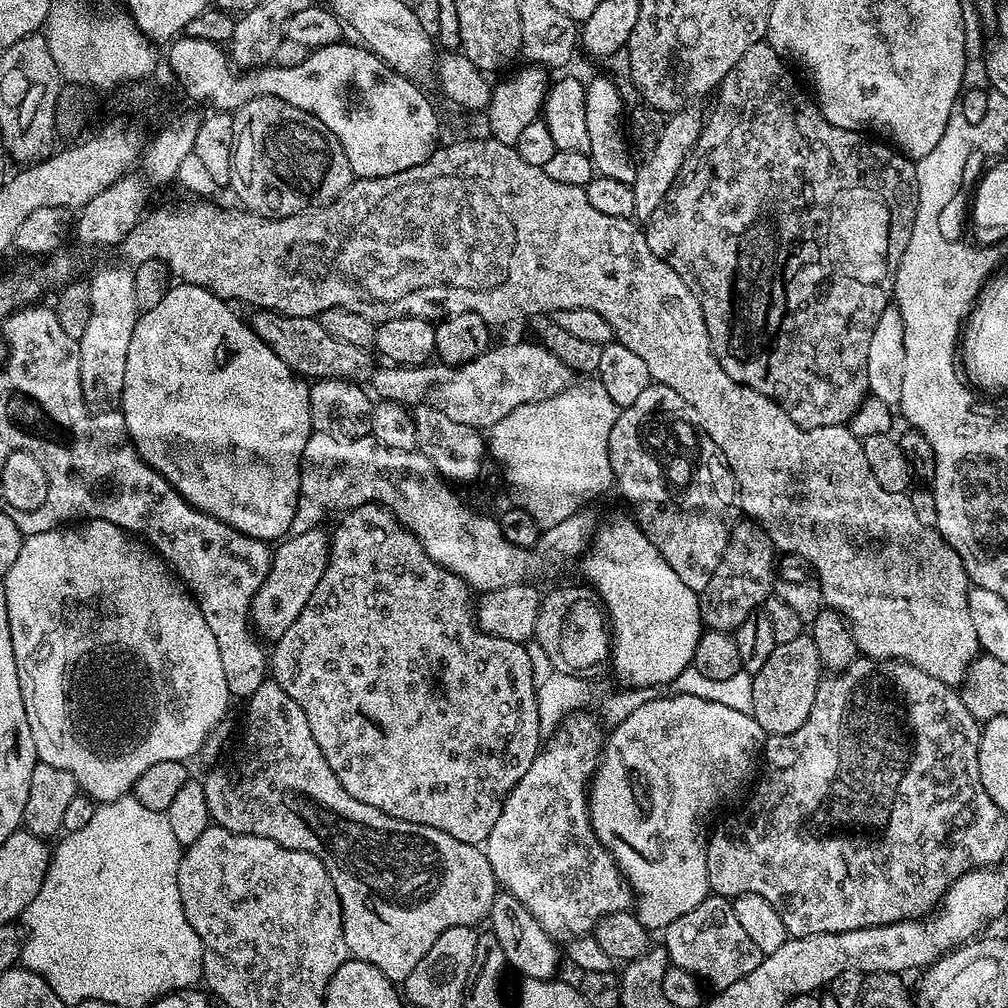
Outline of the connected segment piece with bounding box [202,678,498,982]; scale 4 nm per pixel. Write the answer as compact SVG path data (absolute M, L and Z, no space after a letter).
M265 678L262 686L258 686L258 690L254 690L254 694L247 697L246 704L248 704L248 713L244 716L244 744L238 745L225 764L210 769L208 777L203 777L202 780L206 790L206 806L211 823L231 832L270 838L283 848L314 853L326 866L334 882L334 890L340 899L344 915L344 937L349 957L362 962L370 962L370 966L382 970L382 974L386 974L386 978L390 981L403 982L410 974L410 970L414 970L414 966L418 966L418 962L426 958L426 953L430 951L430 946L434 946L434 942L438 942L438 934L442 934L442 930L450 930L450 926L480 926L480 923L488 920L490 910L494 906L498 885L494 870L488 861L488 853L483 847L458 842L458 838L450 838L450 834L442 834L442 830L434 830L430 826L394 818L346 794L342 782L338 782L334 770L330 770L330 762L326 762L322 750L318 750L318 742L314 742L314 734L310 734L310 722L306 722L306 714L302 714L302 706L298 706L298 702L294 702L294 698L290 698L290 694L286 694L286 690L282 690L282 686L278 686L275 680Z

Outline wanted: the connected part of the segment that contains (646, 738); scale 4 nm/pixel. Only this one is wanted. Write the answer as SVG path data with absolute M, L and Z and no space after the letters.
M690 694L671 695L660 696L657 700L656 697L649 698L646 703L635 708L627 718L611 729L612 733L609 734L608 740L606 736L603 741L602 751L596 761L596 770L592 773L588 785L588 821L592 823L594 834L600 839L602 846L606 846L608 853L615 858L620 873L634 893L634 912L649 930L667 928L670 922L682 918L682 914L690 914L690 910L694 910L694 906L701 904L710 895L708 838L710 829L717 819L716 811L723 804L730 803L735 796L742 795L741 797L743 797L745 795L746 789L753 783L754 773L757 771L766 739L762 726L758 726L756 719L749 713L742 710L730 710L730 706L722 706L722 702L710 702L702 698L694 698Z

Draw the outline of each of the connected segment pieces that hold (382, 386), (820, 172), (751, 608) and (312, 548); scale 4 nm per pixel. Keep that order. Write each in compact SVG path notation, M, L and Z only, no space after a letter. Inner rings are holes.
M540 342L500 344L497 348L495 345L477 360L459 366L425 362L411 366L389 363L384 367L388 368L380 368L376 372L380 400L397 400L399 404L409 406L434 406L434 410L442 410L442 414L454 422L463 422L466 426L481 430L490 430L518 406L558 394L563 388L569 387L574 376Z
M761 42L752 44L750 50L746 50L746 54L738 58L734 70L726 74L715 93L716 105L713 106L712 113L707 113L698 142L684 159L684 165L672 188L661 202L658 211L660 232L668 239L662 252L670 267L698 298L714 354L722 370L726 370L726 374L730 374L734 382L750 386L758 390L758 394L766 394L766 398L780 404L782 410L786 410L786 414L790 414L792 421L800 428L847 425L870 396L867 378L870 340L883 312L890 308L895 272L904 252L902 232L911 227L920 204L917 170L915 163L895 147L867 140L864 137L867 135L842 130L830 123L820 113L820 106L815 99L800 89L800 84L792 77L791 71L793 69L785 63L779 52L773 50L771 44ZM726 142L736 142L740 144L736 148L744 150L740 164L714 164L714 158L718 158L720 152L726 152Z
M747 518L737 520L726 542L726 550L722 550L722 562L718 562L714 578L710 578L702 593L700 614L703 623L713 632L735 633L742 622L773 595L777 559L777 549L761 524Z
M323 527L306 530L306 534L289 535L275 545L272 553L272 569L266 574L262 586L252 599L250 624L255 635L264 642L275 642L294 626L294 618L302 614L314 586L322 578L328 565L328 545L330 536Z

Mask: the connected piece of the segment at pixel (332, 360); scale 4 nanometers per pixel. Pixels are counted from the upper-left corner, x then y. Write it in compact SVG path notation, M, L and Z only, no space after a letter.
M256 310L250 316L254 334L262 338L286 362L291 372L301 378L356 378L368 364L369 353L358 346L338 342L334 334L322 330L319 319L311 316L285 316L271 310Z

